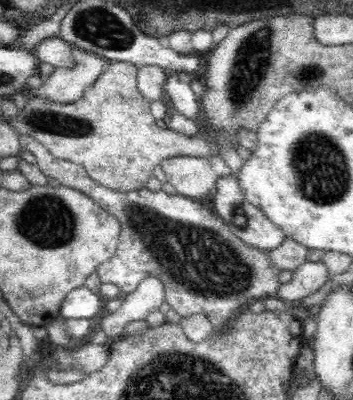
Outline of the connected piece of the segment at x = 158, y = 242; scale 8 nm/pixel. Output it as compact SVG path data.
M20 135L20 148L22 152L29 152L37 160L37 168L45 175L61 185L73 188L74 191L91 198L107 214L115 216L120 223L120 244L116 248L112 260L101 264L95 271L101 283L113 283L119 292L130 294L147 276L155 276L163 284L165 292L164 301L179 317L187 319L192 315L203 314L211 323L215 332L221 332L225 324L229 324L235 317L239 308L258 306L269 297L275 297L279 286L281 270L275 266L268 257L267 252L248 246L227 227L210 207L205 209L205 203L175 195L169 197L167 193L151 193L147 189L137 188L135 191L119 192L111 188L102 187L90 179L83 166L70 163L69 160L57 160L53 155L31 135Z

